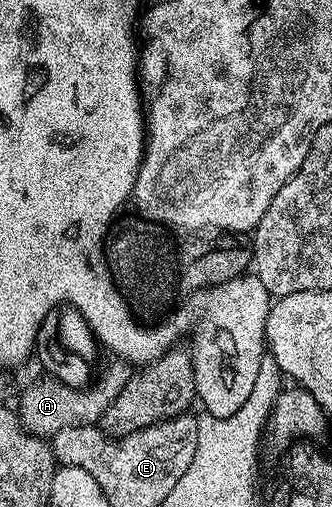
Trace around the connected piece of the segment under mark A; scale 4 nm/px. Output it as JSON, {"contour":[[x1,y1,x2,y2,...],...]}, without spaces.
{"contour":[[110,360,102,370,102,375,95,377,88,386,68,388,60,380,41,376,26,386,26,391,18,398,16,409,22,426,30,434,47,440,53,439,64,428,73,426,92,426,101,423,104,412,112,405,112,400,124,392,124,384,133,376,135,367,125,360]]}

